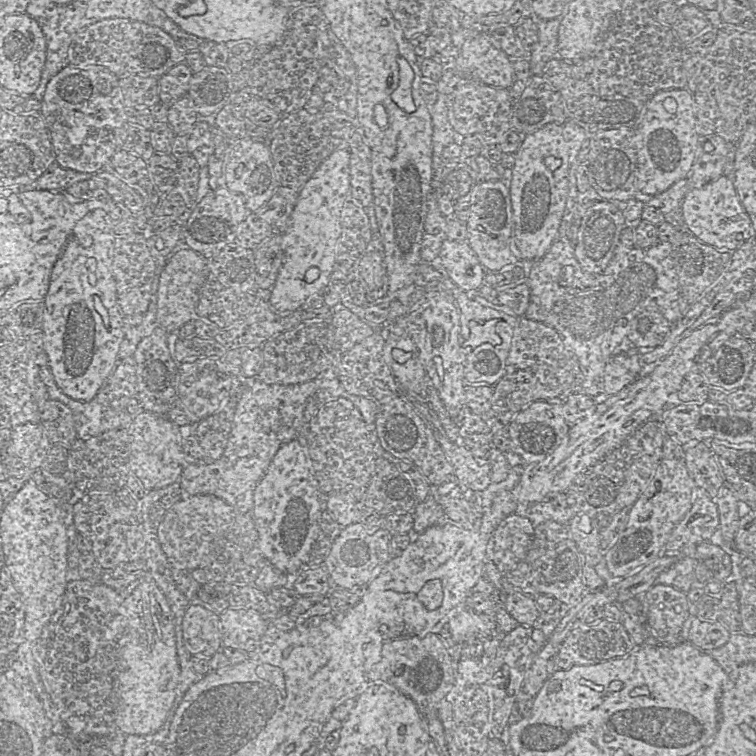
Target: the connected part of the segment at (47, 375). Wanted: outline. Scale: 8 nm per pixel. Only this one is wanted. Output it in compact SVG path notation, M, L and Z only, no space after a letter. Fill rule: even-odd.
M48 366L40 367L39 377L45 384L49 397L64 403L71 409L78 438L86 439L120 428L118 412L110 405L107 383L92 400L79 401L61 391Z

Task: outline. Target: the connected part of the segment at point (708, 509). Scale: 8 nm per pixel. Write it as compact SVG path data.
M699 486L692 491L692 505L671 532L664 547L664 555L695 558L698 544L709 541L719 529L720 519L716 501Z

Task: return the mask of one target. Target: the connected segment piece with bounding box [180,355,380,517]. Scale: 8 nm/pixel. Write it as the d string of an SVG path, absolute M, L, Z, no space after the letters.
M335 355L333 364L317 378L295 385L270 385L261 381L258 377L235 377L243 385L243 392L237 404L233 417L233 426L228 434L227 446L223 455L213 463L186 463L180 477L180 483L185 495L210 494L214 495L235 510L236 513L252 513L254 507L254 491L257 484L265 475L272 459L280 447L294 439L297 439L304 426L304 411L308 399L316 394L321 404L343 397L351 401L361 413L364 421L370 431L375 431L377 437L376 418L379 411L379 405L366 397L348 393L340 383L337 377L337 368L339 368L340 356Z

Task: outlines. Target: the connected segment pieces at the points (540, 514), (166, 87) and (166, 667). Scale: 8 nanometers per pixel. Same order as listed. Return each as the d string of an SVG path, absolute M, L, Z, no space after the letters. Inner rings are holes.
M545 500L540 503L529 505L519 505L515 513L527 517L534 527L554 521L563 525L569 525L571 519L579 512L576 505L563 508L554 505L551 500Z
M179 63L159 78L160 102L172 106L187 96L193 72L185 63Z
M150 576L136 580L140 580L140 584L122 601L115 617L117 643L114 680L115 723L118 730L126 736L153 734L162 728L174 704L180 676L174 616L167 598Z

